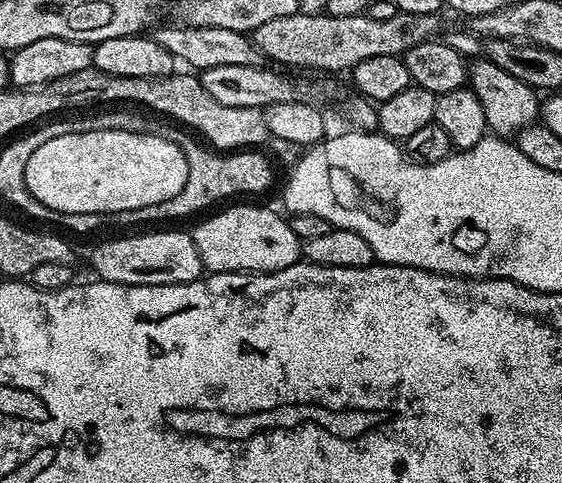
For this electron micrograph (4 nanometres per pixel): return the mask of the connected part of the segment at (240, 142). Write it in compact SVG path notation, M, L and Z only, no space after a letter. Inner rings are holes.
M92 67L75 71L75 74L77 74L77 89L73 89L73 93L101 93L101 97L112 97L115 103L132 103L146 110L154 109L165 117L174 117L179 124L190 125L194 129L190 129L194 134L200 135L217 151L245 151L250 147L261 147L271 136L264 108L227 107L211 99L211 95L203 91L201 82L196 76L109 77Z

